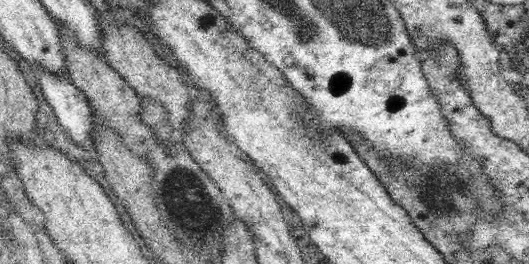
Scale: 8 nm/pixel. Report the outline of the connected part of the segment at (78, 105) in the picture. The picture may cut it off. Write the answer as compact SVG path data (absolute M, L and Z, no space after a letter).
M43 66L33 68L45 99L53 108L63 129L67 130L67 134L77 144L94 153L91 136L93 110L87 96L67 76L49 72Z

